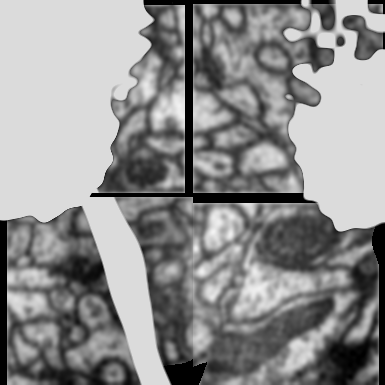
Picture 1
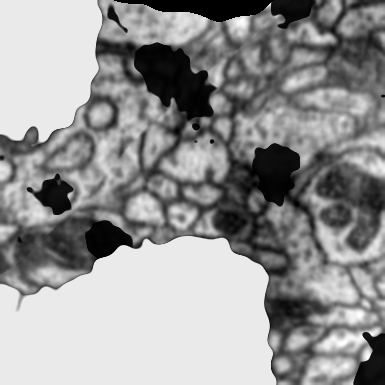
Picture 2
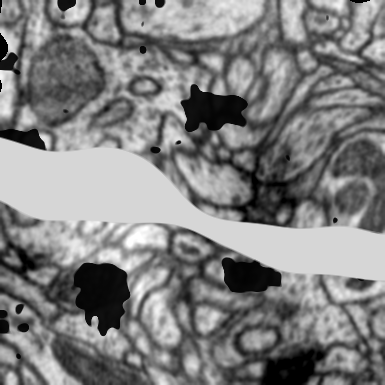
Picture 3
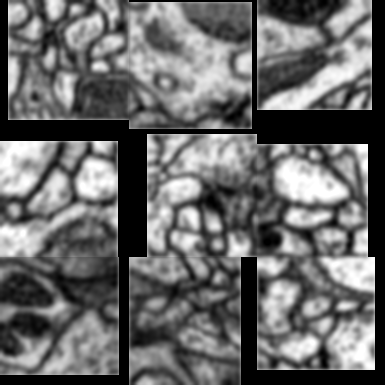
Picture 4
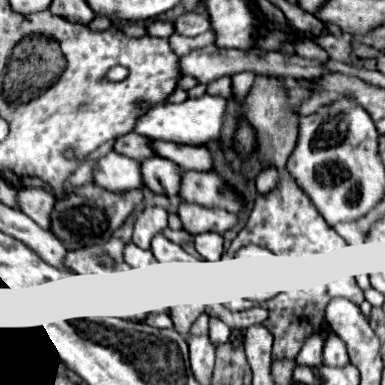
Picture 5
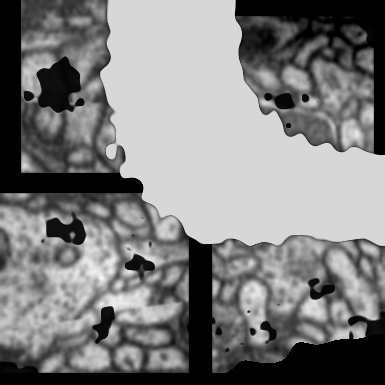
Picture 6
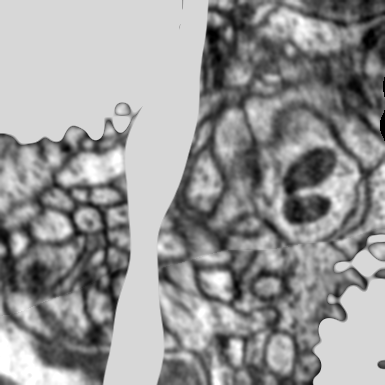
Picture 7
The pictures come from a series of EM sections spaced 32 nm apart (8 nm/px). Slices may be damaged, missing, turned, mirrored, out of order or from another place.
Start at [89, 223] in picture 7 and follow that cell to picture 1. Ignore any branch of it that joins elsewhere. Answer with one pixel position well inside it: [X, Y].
[213, 165]

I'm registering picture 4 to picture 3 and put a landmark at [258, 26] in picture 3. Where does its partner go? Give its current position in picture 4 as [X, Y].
[311, 270]

